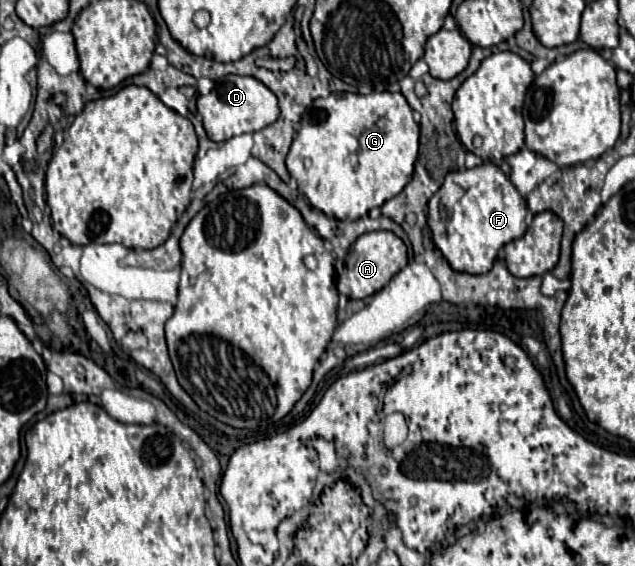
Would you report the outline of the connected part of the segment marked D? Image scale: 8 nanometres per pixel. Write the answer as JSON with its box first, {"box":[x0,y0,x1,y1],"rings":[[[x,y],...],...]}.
{"box":[197,76,279,142],"rings":[[[225,76],[215,82],[215,88],[207,96],[197,98],[197,110],[203,118],[203,128],[213,142],[223,142],[243,132],[257,132],[279,118],[279,106],[275,94],[253,76]]]}

